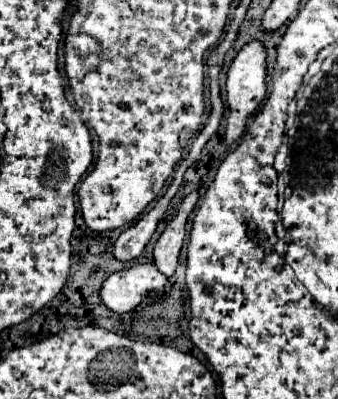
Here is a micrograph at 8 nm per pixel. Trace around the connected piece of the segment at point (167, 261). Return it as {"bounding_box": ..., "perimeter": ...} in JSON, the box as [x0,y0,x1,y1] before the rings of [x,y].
{"bounding_box":[154,191,198,277],"perimeter":[[[198,191],[190,193],[182,201],[178,213],[168,223],[168,227],[164,229],[164,233],[160,235],[160,239],[154,245],[154,265],[166,277],[172,277],[174,275],[174,269],[178,265],[180,247],[182,247],[182,241],[186,237],[186,221],[188,221],[188,215],[192,213],[196,201],[198,201]]]}

